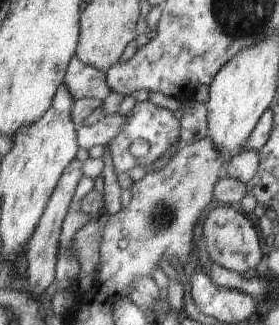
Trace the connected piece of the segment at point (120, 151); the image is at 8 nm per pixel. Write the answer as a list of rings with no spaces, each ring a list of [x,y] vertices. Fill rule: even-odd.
[[[146,99],[141,102],[135,102],[133,109],[126,116],[123,116],[123,125],[121,125],[119,133],[115,135],[114,139],[111,139],[110,143],[104,146],[110,153],[115,174],[127,174],[129,169],[133,169],[137,165],[147,168],[149,163],[159,159],[171,145],[180,144],[179,129],[179,123],[173,117],[172,111],[157,107]],[[134,139],[141,139],[141,141],[147,143],[148,149],[145,159],[135,159],[129,153],[129,147]]]

